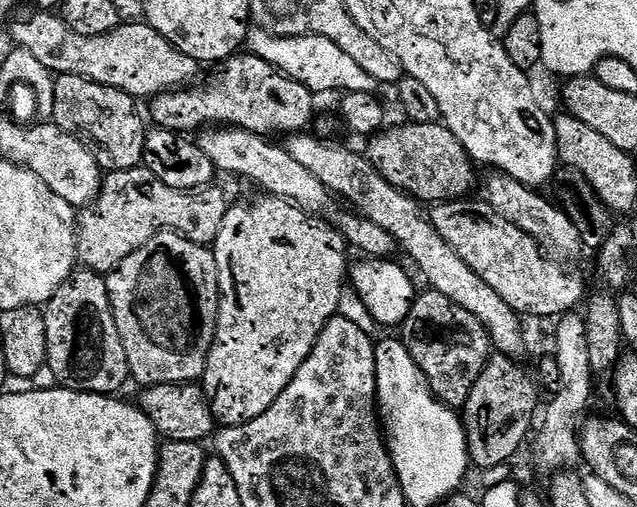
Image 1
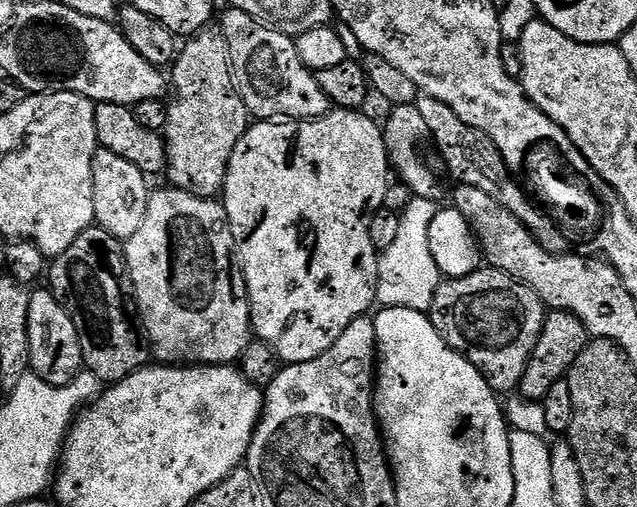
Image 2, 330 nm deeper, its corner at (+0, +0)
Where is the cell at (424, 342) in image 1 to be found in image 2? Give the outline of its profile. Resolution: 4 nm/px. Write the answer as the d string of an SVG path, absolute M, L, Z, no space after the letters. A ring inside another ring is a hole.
M481 266L475 272L466 274L457 280L445 279L433 296L430 309L432 325L438 334L458 354L462 354L475 368L482 378L497 394L512 394L517 391L522 382L522 374L526 374L526 366L534 354L534 346L538 346L538 338L542 334L546 306L530 290L530 286L520 284L510 274L500 272L491 266Z

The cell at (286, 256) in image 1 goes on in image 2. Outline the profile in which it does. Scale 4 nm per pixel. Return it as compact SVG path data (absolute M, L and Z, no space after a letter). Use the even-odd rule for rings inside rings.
M333 107L331 112L313 120L283 122L261 120L248 127L246 134L242 134L238 146L234 146L234 154L230 154L230 166L224 183L222 203L228 215L230 230L234 234L236 243L234 256L248 287L252 331L255 339L259 343L271 346L274 354L285 365L310 362L326 354L326 350L330 350L330 346L334 346L334 342L338 342L338 338L346 334L346 326L350 326L350 322L354 322L360 316L369 315L377 303L380 256L370 240L370 224L375 212L384 207L384 199L390 185L390 179L388 179L390 165L384 141L384 129L379 123L375 124L366 113L367 111L364 110Z

